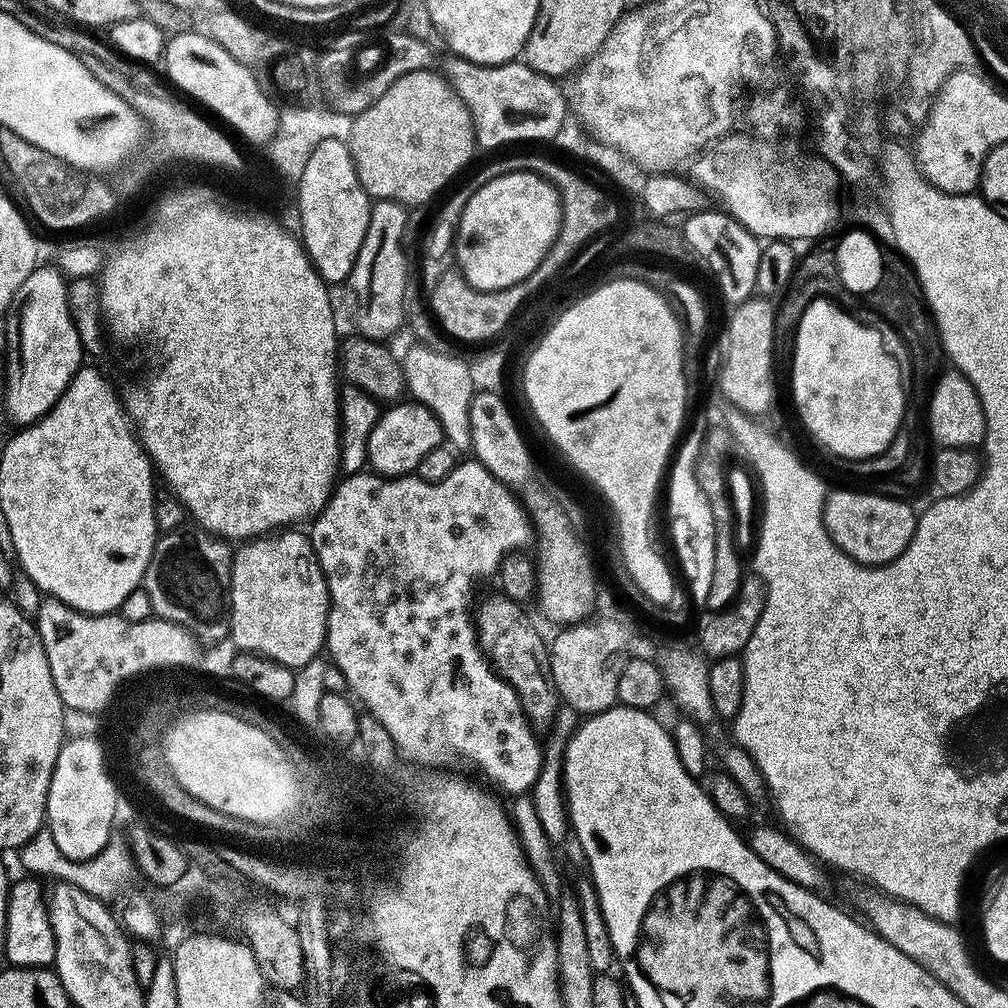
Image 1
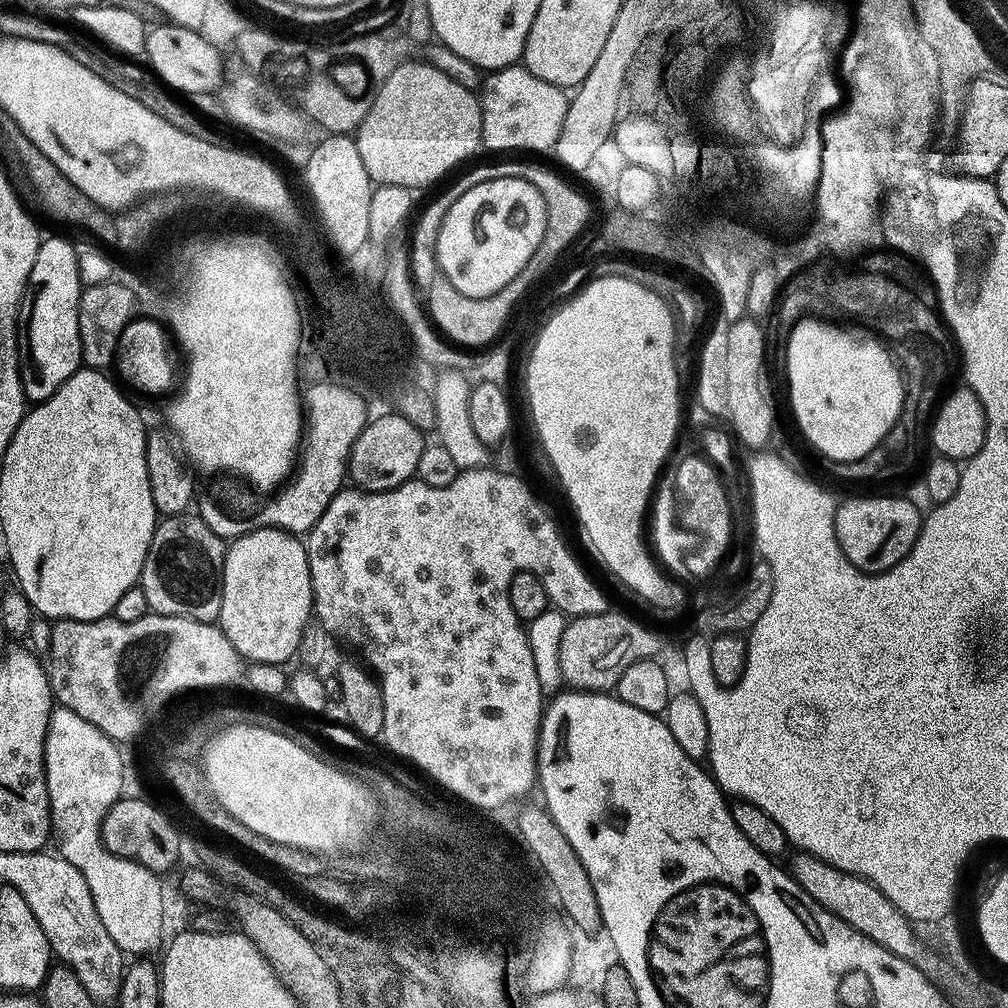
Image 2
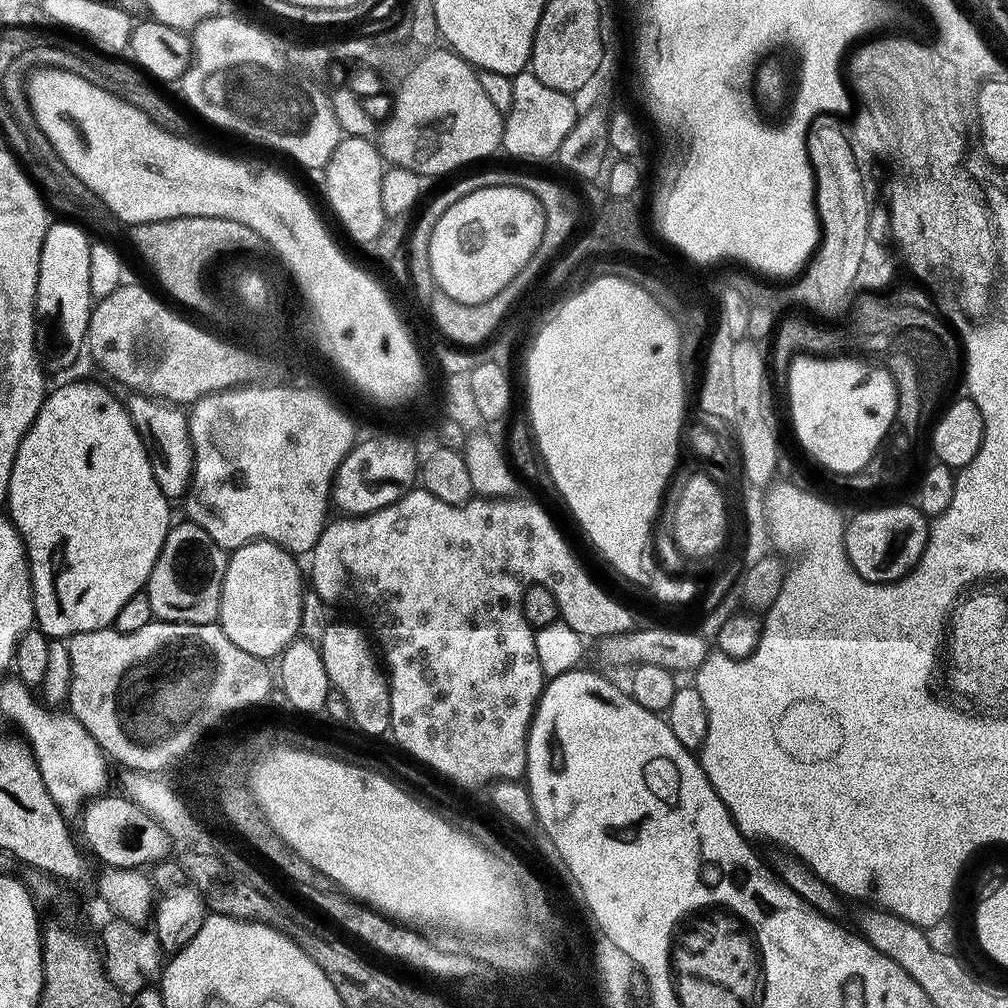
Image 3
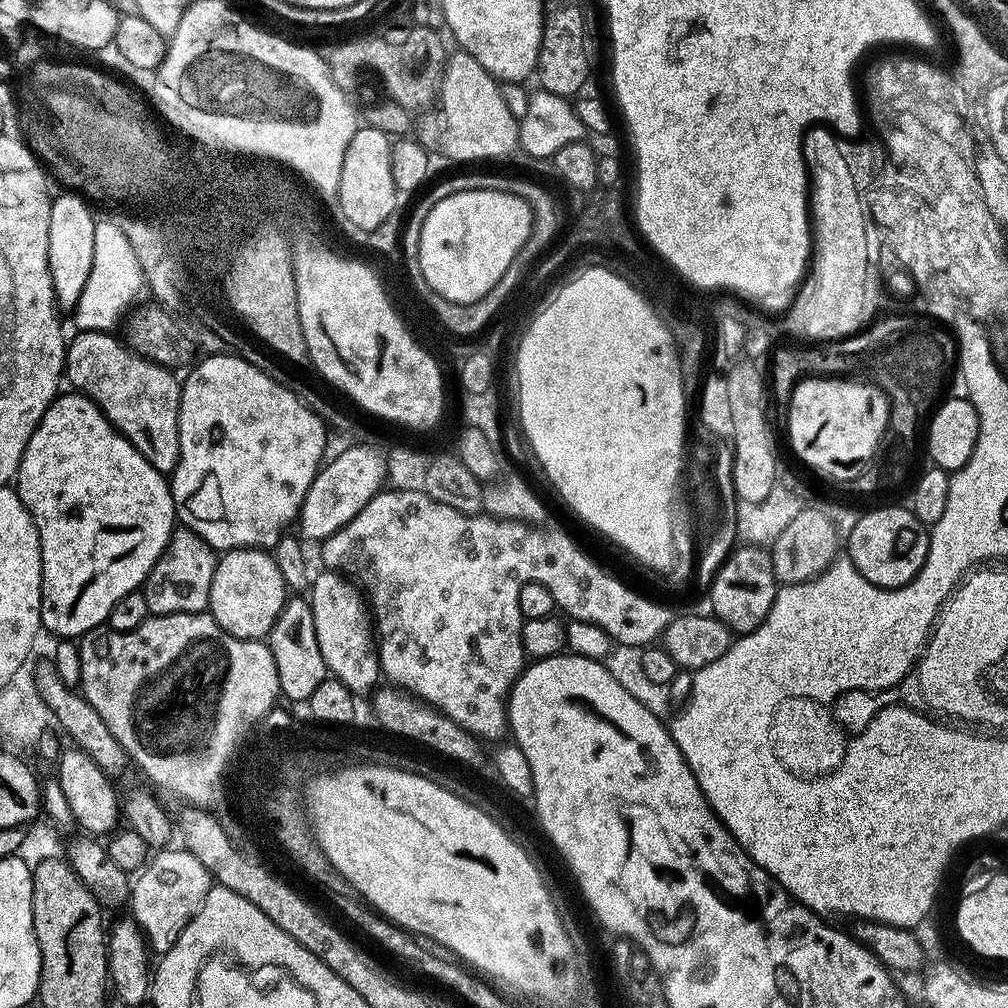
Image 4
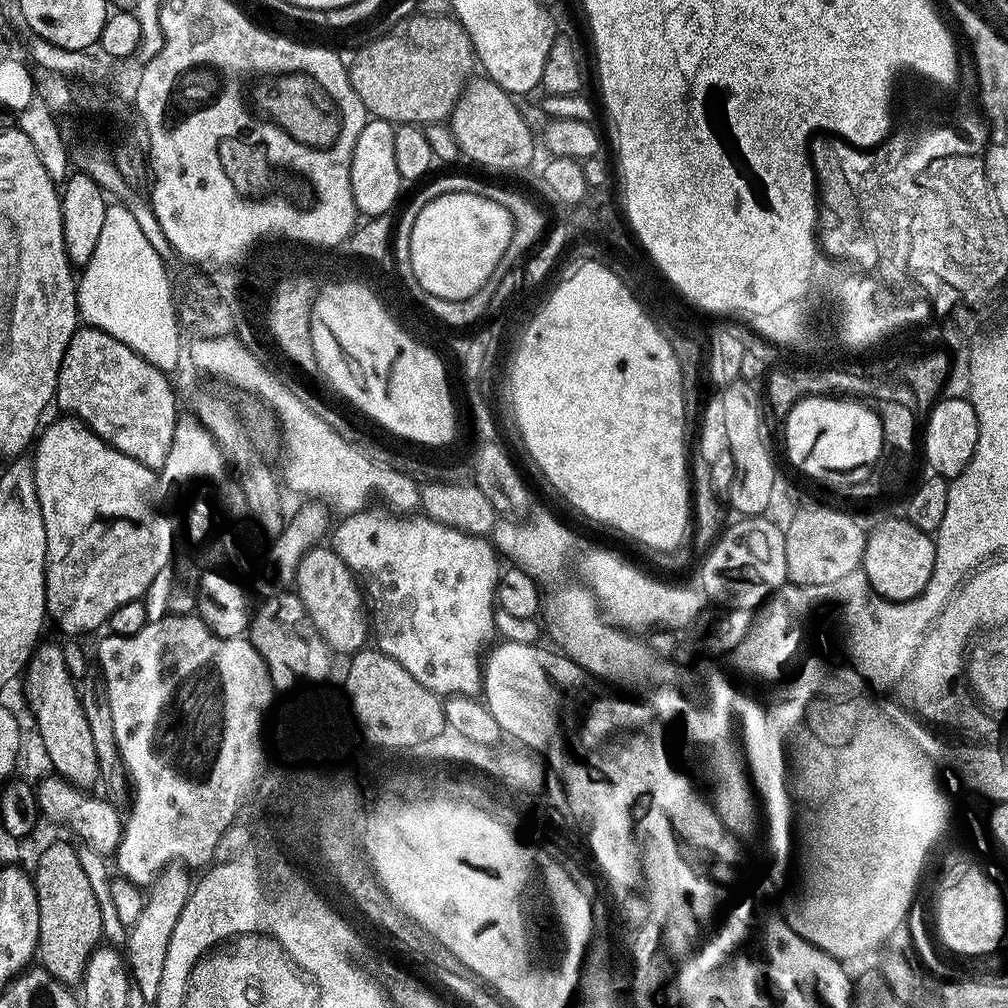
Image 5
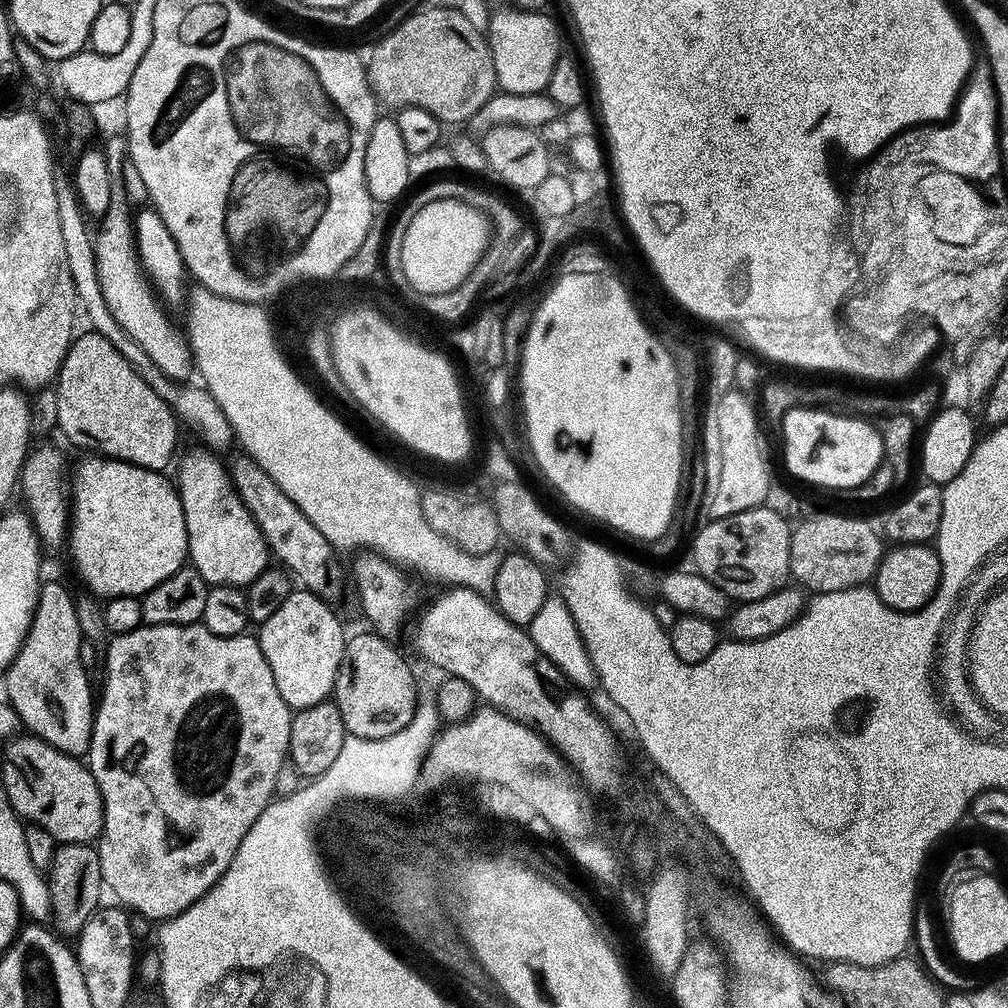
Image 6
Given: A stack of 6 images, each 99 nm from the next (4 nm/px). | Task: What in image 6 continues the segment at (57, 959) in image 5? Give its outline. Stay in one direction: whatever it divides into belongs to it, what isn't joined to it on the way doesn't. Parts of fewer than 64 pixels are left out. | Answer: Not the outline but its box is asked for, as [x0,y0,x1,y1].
[46,844,101,937]

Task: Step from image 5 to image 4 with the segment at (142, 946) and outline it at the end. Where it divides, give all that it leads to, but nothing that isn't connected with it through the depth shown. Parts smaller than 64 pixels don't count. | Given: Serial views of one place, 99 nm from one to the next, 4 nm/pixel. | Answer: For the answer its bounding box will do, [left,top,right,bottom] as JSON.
[129,848,214,956]

